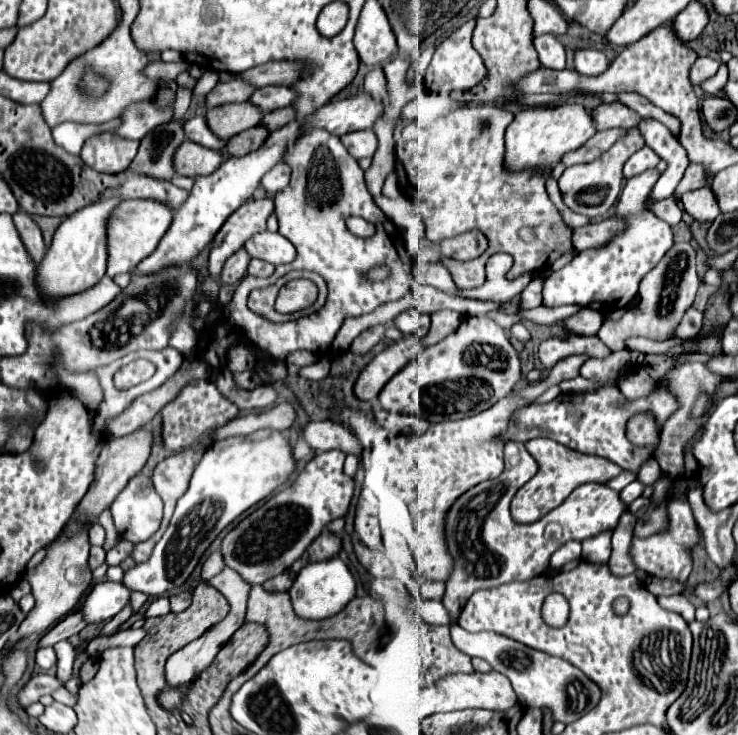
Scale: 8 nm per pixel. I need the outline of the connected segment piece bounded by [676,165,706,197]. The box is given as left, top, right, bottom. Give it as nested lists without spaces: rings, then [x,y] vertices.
[[[688,165],[688,169],[686,169],[682,181],[680,181],[678,187],[676,187],[676,195],[682,197],[686,191],[700,189],[700,187],[704,187],[704,185],[706,185],[706,181],[704,181],[702,167],[698,167],[698,165]]]

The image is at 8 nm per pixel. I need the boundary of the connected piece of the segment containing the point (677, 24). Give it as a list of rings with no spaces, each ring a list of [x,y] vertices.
[[[692,1],[682,13],[676,15],[674,19],[674,29],[676,35],[682,41],[692,41],[696,39],[704,27],[708,25],[708,9],[700,1]]]

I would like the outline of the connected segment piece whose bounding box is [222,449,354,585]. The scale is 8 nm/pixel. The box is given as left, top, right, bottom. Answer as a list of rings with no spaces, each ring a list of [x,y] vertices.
[[[338,449],[318,453],[308,461],[292,485],[270,497],[224,537],[222,555],[226,565],[238,571],[250,585],[260,585],[266,579],[284,573],[330,521],[348,513],[354,497],[354,481],[344,475],[344,461],[346,453]]]

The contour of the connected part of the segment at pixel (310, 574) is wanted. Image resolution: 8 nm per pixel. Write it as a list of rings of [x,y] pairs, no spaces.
[[[332,557],[328,561],[316,561],[308,563],[298,577],[294,579],[294,585],[290,587],[290,599],[294,605],[294,611],[302,619],[326,619],[336,615],[346,607],[346,603],[356,595],[356,581],[352,573],[348,571],[346,563],[340,557]]]

